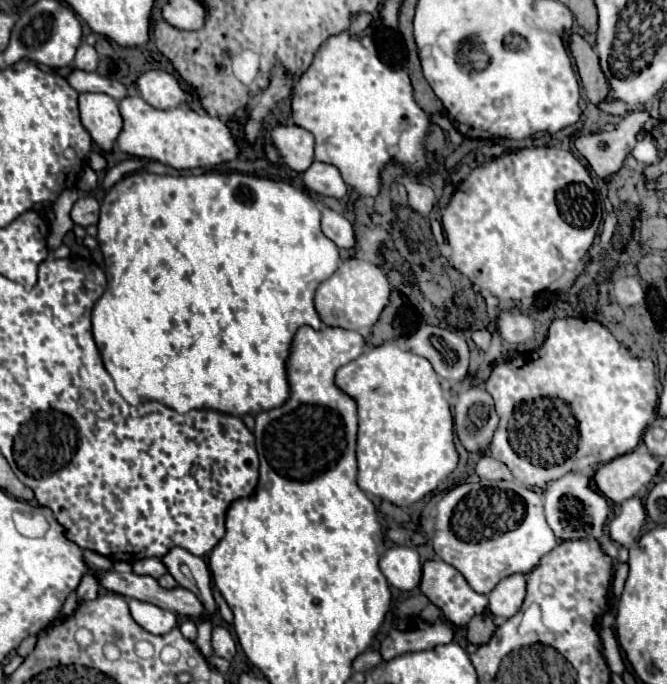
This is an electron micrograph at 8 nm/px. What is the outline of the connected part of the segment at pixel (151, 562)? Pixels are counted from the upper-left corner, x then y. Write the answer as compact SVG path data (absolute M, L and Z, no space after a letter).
M150 557L150 559L140 559L140 561L136 561L136 563L134 563L134 571L136 571L138 575L150 575L150 577L158 579L158 577L162 577L168 569L166 569L166 565L164 565L162 559Z

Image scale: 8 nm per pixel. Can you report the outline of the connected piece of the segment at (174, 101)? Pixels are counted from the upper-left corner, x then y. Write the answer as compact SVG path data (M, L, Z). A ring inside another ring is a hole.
M146 71L136 81L136 89L156 109L174 109L180 103L192 101L192 95L180 89L178 79L166 71Z

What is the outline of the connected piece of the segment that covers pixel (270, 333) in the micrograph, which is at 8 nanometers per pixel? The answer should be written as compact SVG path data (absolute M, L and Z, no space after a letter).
M132 173L118 181L104 197L98 221L98 243L104 253L104 269L108 277L108 287L104 295L96 301L92 309L92 333L96 347L102 355L106 371L112 375L116 391L134 405L134 399L154 399L178 413L188 413L192 409L214 409L226 415L242 417L248 413L262 413L276 409L290 397L286 363L290 357L290 347L296 331L304 323L322 323L314 307L316 287L328 279L340 265L340 255L336 245L324 237L320 231L320 211L314 199L284 183L270 181L240 173L202 173L202 175L154 175L154 173Z

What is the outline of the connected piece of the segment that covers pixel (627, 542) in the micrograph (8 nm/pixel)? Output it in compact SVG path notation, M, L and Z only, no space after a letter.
M640 495L632 497L632 501L624 501L620 515L616 515L608 523L610 539L616 545L622 545L622 547L630 549L630 545L636 541L636 537L642 531L644 519L646 519L646 513L644 513L644 505L640 501Z

